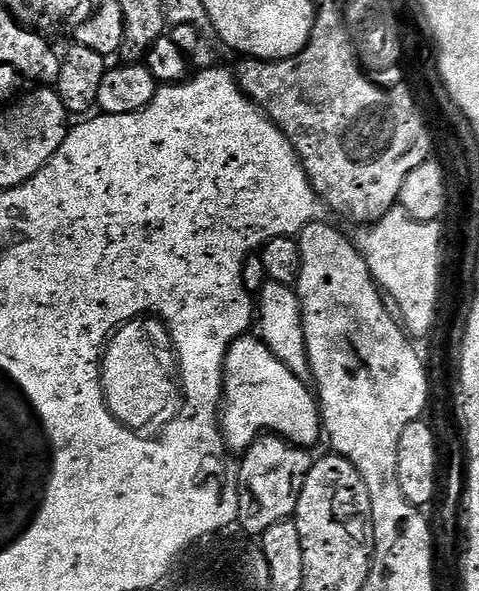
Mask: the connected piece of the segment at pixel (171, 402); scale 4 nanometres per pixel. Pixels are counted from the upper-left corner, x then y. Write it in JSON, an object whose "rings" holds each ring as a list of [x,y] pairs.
{"rings":[[[134,319],[113,332],[101,357],[100,372],[110,412],[128,429],[142,433],[150,427],[165,428],[179,414],[182,390],[175,354],[158,347],[140,323]]]}

